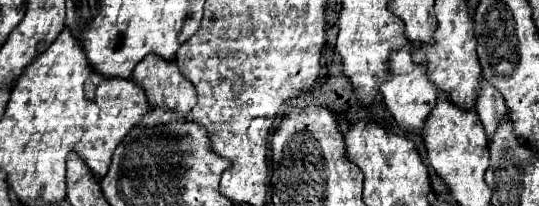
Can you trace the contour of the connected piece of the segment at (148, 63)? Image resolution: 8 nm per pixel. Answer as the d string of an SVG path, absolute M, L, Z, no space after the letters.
M148 54L132 72L132 78L144 88L152 106L168 106L180 114L188 114L196 104L196 90L182 74L176 60Z

